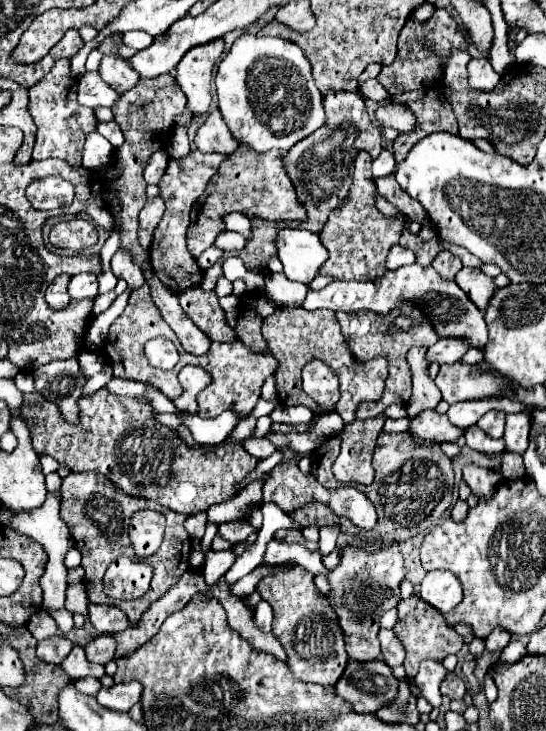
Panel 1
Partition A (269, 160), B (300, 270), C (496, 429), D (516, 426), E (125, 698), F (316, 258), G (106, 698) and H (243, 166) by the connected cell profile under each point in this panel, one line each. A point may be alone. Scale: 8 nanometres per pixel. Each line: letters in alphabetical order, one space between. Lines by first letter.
A H
B F
C
D
E G

